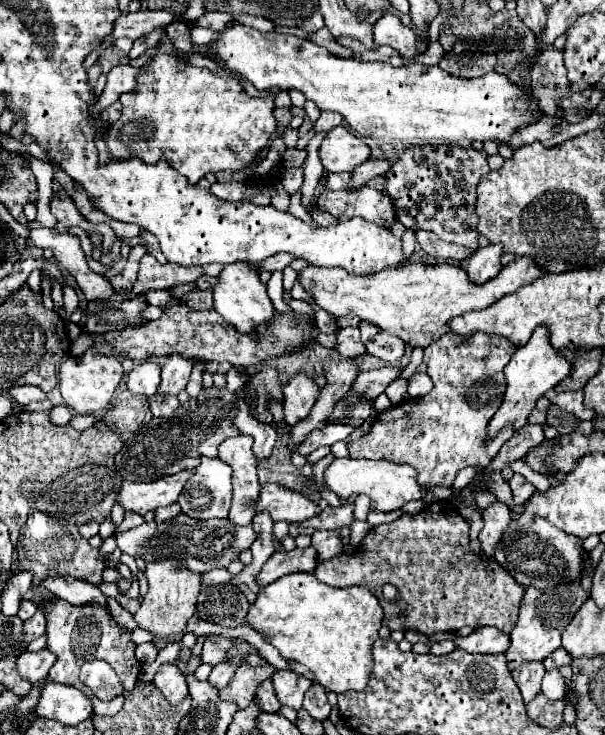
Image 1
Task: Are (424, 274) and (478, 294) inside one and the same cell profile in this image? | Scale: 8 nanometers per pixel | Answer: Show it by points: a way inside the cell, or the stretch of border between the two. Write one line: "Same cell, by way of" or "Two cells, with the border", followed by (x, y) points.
Same cell, by way of (451, 281)

